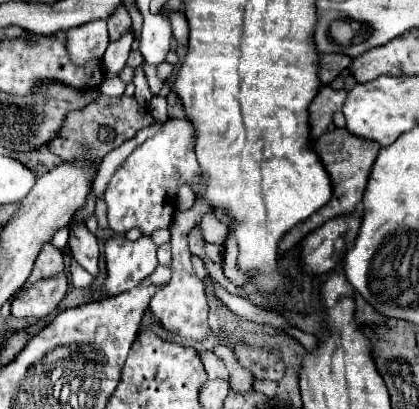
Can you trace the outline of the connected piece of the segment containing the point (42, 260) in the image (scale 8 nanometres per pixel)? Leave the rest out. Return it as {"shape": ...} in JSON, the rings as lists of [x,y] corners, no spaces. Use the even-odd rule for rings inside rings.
{"shape":[[[46,243],[34,263],[32,275],[28,277],[22,289],[31,286],[36,281],[46,279],[46,277],[58,277],[58,275],[68,275],[68,269],[64,265],[64,253],[60,249],[56,249],[52,243]]]}

